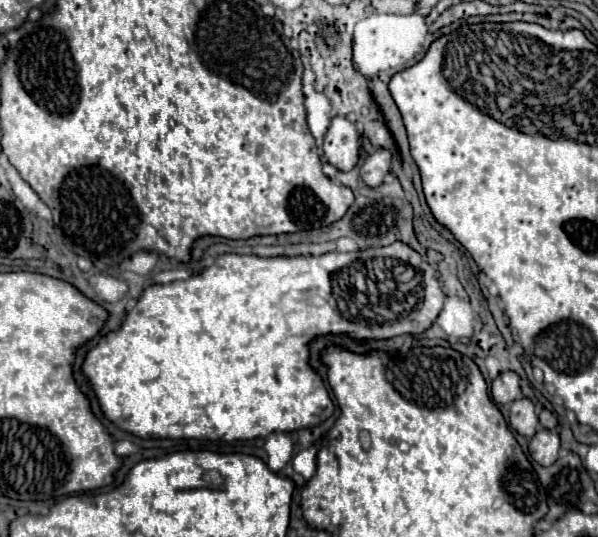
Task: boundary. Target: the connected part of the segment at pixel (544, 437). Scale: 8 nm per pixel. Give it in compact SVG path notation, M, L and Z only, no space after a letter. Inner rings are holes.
M540 429L528 445L528 451L532 455L532 459L540 465L552 465L558 459L558 451L560 451L560 437L558 433L552 433L548 429Z

